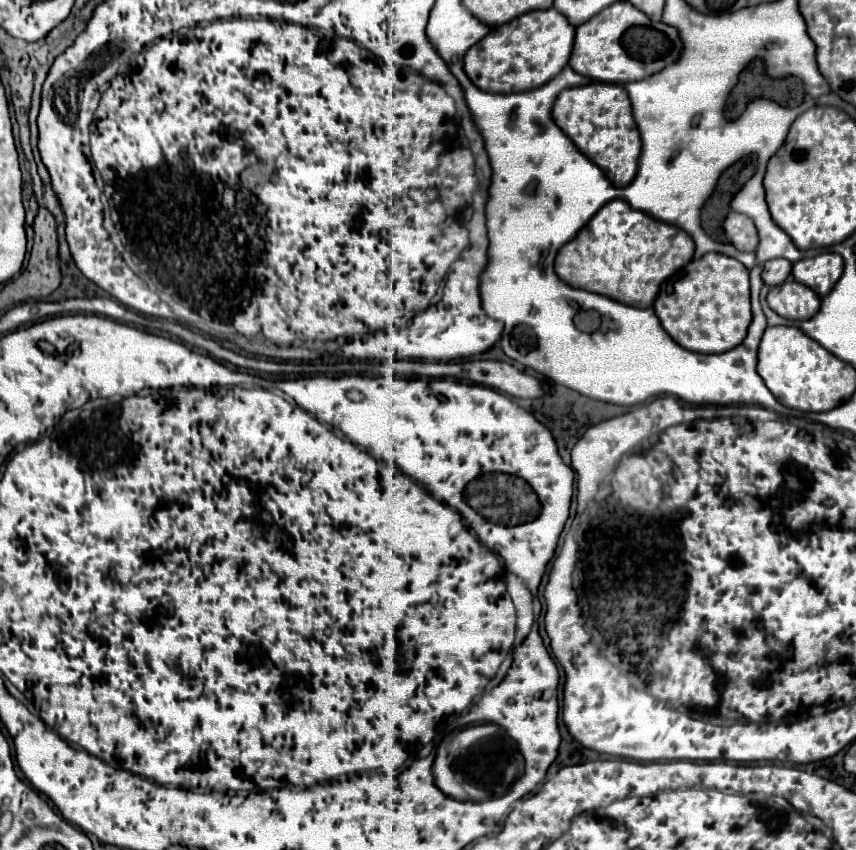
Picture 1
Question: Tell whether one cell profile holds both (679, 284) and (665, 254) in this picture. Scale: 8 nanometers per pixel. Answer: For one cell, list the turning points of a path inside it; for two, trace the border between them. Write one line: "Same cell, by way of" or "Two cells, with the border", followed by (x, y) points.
Two cells, with the border (653, 308), (661, 284), (693, 260)

